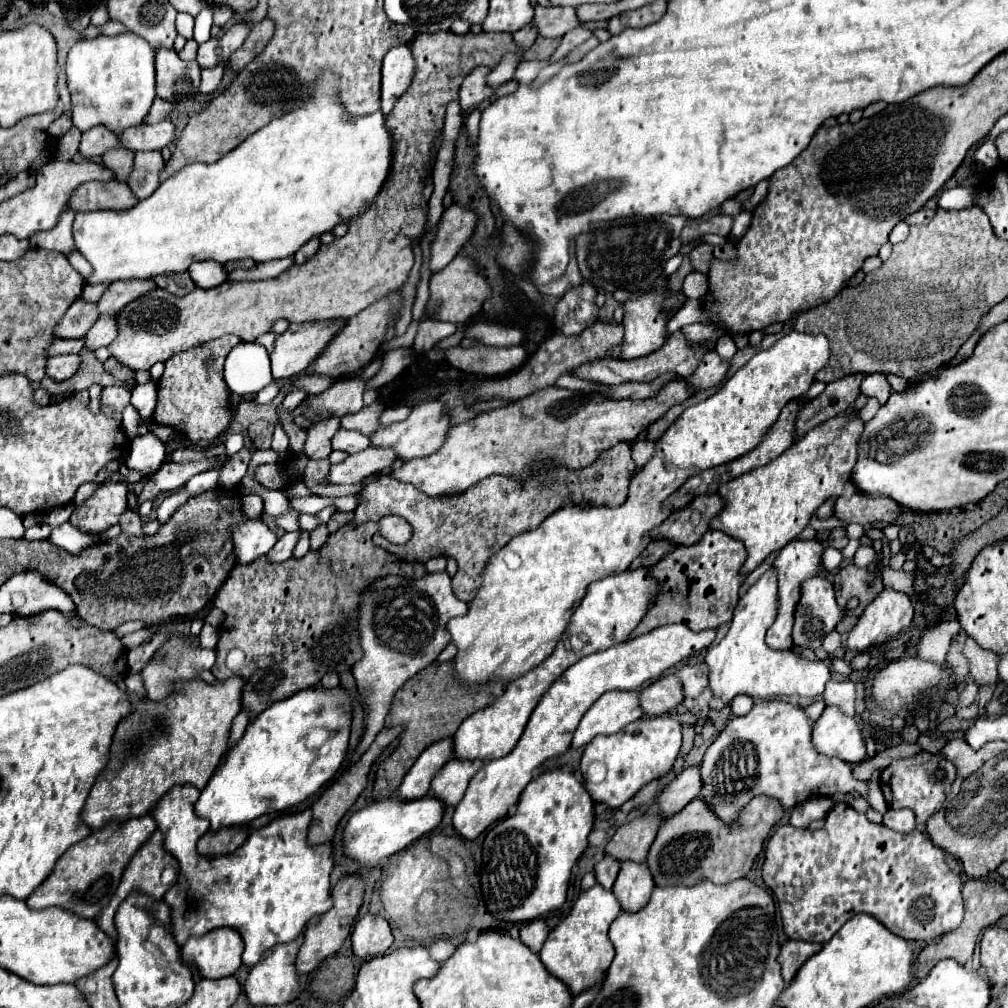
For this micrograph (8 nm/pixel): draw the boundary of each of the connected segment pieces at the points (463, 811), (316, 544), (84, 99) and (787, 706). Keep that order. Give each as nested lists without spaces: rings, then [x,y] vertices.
[[[662,625],[654,631],[640,635],[632,641],[614,645],[606,651],[588,655],[568,667],[544,693],[532,717],[526,725],[524,735],[518,745],[508,753],[508,757],[486,763],[468,783],[468,789],[462,801],[456,805],[452,825],[454,829],[468,841],[476,839],[488,825],[502,819],[508,809],[518,801],[520,793],[532,779],[532,771],[542,765],[546,759],[562,755],[572,741],[572,731],[576,731],[576,723],[580,723],[584,711],[592,707],[592,703],[602,697],[606,691],[634,691],[644,683],[658,679],[666,669],[676,663],[688,659],[690,655],[700,653],[710,647],[716,637],[716,631],[700,631],[694,633],[684,625]]]
[[[326,524],[319,525],[315,530],[310,532],[310,549],[317,550],[323,546],[328,535],[329,533]]]
[[[134,33],[78,41],[66,59],[66,83],[72,102],[72,123],[81,132],[104,125],[116,135],[140,125],[148,115],[154,93],[154,49]]]
[[[758,701],[744,717],[728,721],[718,739],[706,749],[702,761],[702,791],[710,807],[726,823],[732,823],[738,811],[756,795],[764,793],[778,799],[786,809],[804,803],[812,795],[834,795],[860,791],[868,800],[868,786],[852,777],[846,761],[820,755],[812,743],[812,721],[804,707],[788,701]]]

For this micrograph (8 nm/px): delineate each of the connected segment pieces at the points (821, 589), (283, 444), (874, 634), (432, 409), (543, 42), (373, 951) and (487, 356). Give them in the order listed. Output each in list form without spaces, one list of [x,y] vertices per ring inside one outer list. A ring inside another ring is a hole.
[[[810,577],[800,587],[800,601],[794,613],[794,645],[818,649],[824,637],[842,619],[834,599],[832,583],[824,577]]]
[[[280,422],[275,425],[271,449],[279,453],[287,450],[289,447],[289,438],[285,433],[283,426]]]
[[[884,589],[862,613],[856,627],[846,637],[846,649],[864,653],[874,645],[896,639],[910,627],[914,617],[912,601],[906,593]]]
[[[438,399],[422,401],[412,409],[408,419],[398,421],[398,423],[390,423],[390,425],[380,423],[378,429],[370,435],[370,445],[380,447],[380,449],[392,449],[396,453],[398,461],[410,461],[416,457],[432,455],[432,451],[436,451],[440,447],[440,443],[444,441],[448,427],[450,427],[450,421],[448,421],[446,407]]]
[[[538,37],[534,45],[528,51],[524,51],[524,59],[550,59],[558,45],[560,45],[560,39]]]
[[[364,915],[356,921],[352,931],[352,951],[356,957],[376,957],[390,949],[392,945],[390,925],[382,917]]]
[[[523,346],[512,347],[452,347],[444,351],[444,359],[466,373],[476,373],[484,377],[496,377],[518,369],[526,361]]]

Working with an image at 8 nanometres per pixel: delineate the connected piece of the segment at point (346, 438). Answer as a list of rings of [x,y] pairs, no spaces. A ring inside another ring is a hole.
[[[340,427],[336,431],[336,435],[332,437],[332,449],[342,449],[346,453],[356,453],[368,447],[368,437],[358,433],[358,431],[350,431]]]

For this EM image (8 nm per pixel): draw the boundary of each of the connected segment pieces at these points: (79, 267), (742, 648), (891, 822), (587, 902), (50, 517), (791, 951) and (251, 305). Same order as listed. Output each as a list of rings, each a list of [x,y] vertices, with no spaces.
[[[72,251],[72,253],[68,253],[66,257],[68,257],[70,265],[72,265],[82,277],[88,277],[88,261],[86,261],[78,251]]]
[[[768,569],[750,591],[738,601],[734,609],[734,617],[728,629],[728,635],[714,647],[706,651],[706,665],[710,669],[710,687],[716,697],[724,703],[730,703],[736,695],[744,693],[752,699],[768,699],[768,697],[816,697],[824,693],[824,685],[830,679],[830,669],[826,661],[808,661],[804,657],[796,657],[792,651],[776,651],[770,649],[764,641],[766,629],[776,619],[776,575]]]
[[[888,809],[884,813],[884,821],[886,827],[898,831],[898,833],[910,833],[916,829],[916,821],[914,821],[914,811],[912,809]]]
[[[596,883],[596,887],[590,887],[576,899],[572,911],[548,935],[548,943],[544,943],[540,951],[540,959],[554,977],[562,979],[568,985],[572,995],[578,995],[578,991],[592,987],[592,983],[596,983],[608,971],[614,959],[614,945],[608,939],[608,927],[620,911],[622,907],[614,893]]]
[[[68,503],[64,507],[56,507],[52,511],[48,511],[44,517],[42,517],[42,523],[50,525],[50,527],[58,527],[60,523],[66,523],[70,519],[70,513],[74,511],[74,503]]]
[[[786,941],[780,949],[778,961],[782,965],[782,979],[786,985],[792,983],[794,975],[798,973],[798,969],[814,955],[822,949],[820,943],[810,943],[810,941]]]
[[[420,33],[410,43],[410,49],[416,61],[412,83],[386,117],[392,141],[392,169],[372,205],[350,221],[348,233],[330,245],[322,245],[308,263],[292,265],[276,279],[222,283],[212,289],[196,287],[184,297],[154,289],[134,299],[118,313],[118,337],[108,347],[110,357],[132,371],[150,369],[178,351],[222,335],[238,335],[242,341],[254,341],[258,335],[268,333],[278,319],[292,323],[350,319],[404,285],[414,265],[412,243],[426,229],[428,205],[422,201],[422,189],[430,169],[432,139],[444,125],[446,105],[458,97],[462,79],[474,67],[486,65],[492,69],[512,51],[512,35]]]

